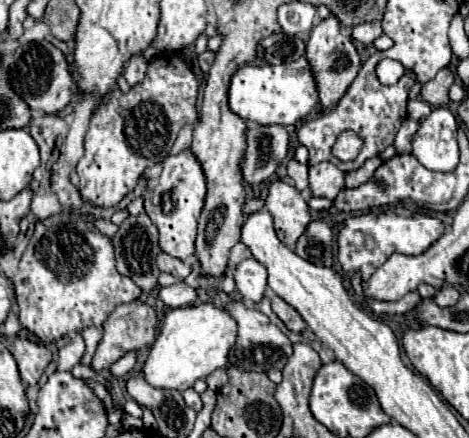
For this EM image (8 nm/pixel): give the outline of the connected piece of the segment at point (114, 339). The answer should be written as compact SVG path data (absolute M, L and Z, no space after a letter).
M134 300L134 302L118 306L110 314L110 318L106 320L106 324L102 326L104 328L104 336L102 336L102 342L100 342L98 350L96 350L96 356L92 360L92 368L94 370L108 368L118 358L122 358L126 352L152 346L154 340L156 340L156 324L158 324L158 318L156 318L154 308L148 306L148 304L144 304L142 300Z

